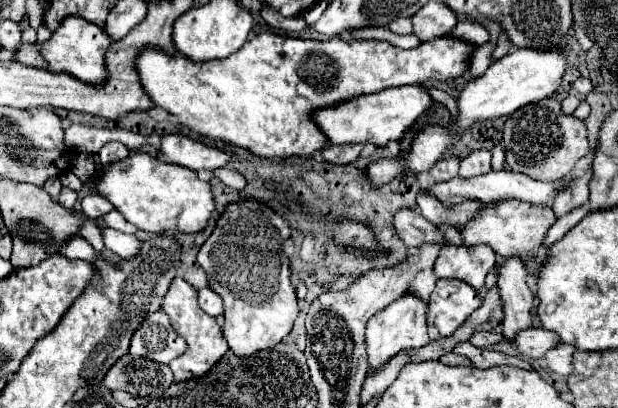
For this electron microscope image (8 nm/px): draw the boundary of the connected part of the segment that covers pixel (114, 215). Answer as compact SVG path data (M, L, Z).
M115 210L115 212L109 212L109 214L105 214L103 216L103 220L111 226L111 228L115 228L115 230L121 230L121 232L127 232L127 234L135 234L137 232L137 228L135 226L131 226L129 222L125 222L123 220L123 216Z

